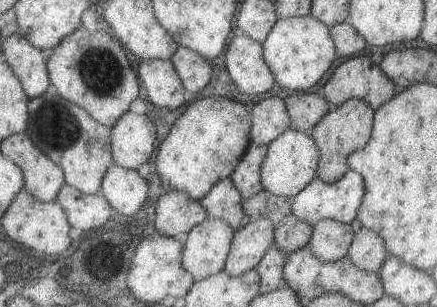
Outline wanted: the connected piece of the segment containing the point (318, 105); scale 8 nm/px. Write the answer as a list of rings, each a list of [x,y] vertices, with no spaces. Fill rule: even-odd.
[[[315,93],[296,94],[285,99],[291,113],[291,129],[310,133],[334,106]]]

